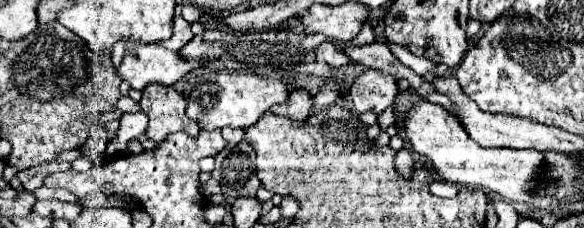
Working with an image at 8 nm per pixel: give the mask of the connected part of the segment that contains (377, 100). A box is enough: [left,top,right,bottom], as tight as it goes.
[350,70,396,112]

